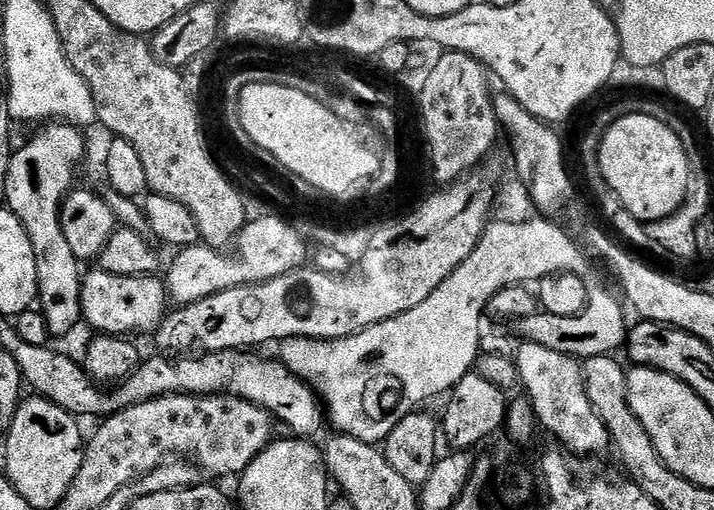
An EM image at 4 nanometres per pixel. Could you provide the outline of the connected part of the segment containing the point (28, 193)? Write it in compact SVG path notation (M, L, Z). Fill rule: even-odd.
M52 122L44 128L29 144L24 144L15 149L12 161L6 174L6 201L7 211L13 212L22 222L30 242L34 246L34 258L38 266L38 308L44 311L44 324L52 336L68 336L76 328L76 323L81 323L80 307L82 306L82 294L80 282L82 279L82 262L70 250L70 242L66 242L66 234L62 234L62 222L60 221L60 205L65 196L73 191L72 179L76 176L76 167L84 160L84 136L75 124Z

